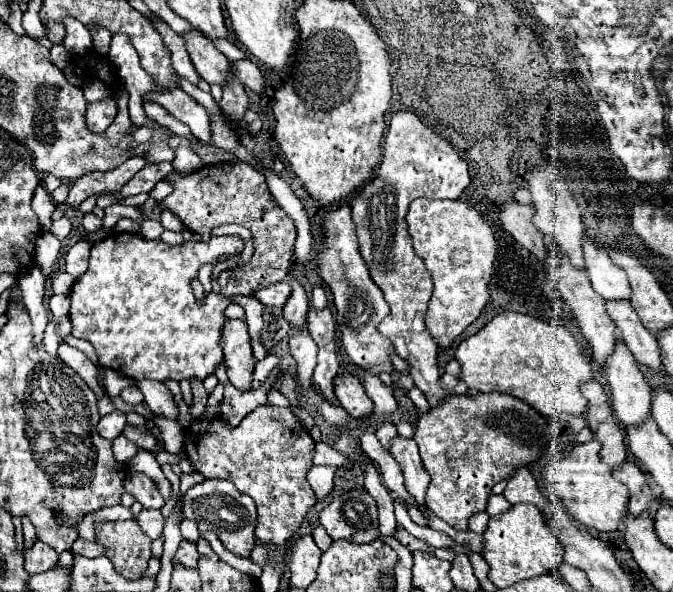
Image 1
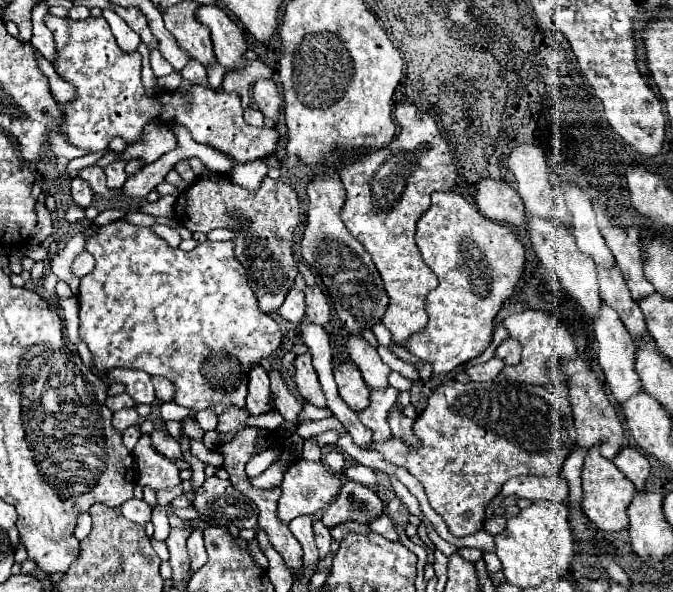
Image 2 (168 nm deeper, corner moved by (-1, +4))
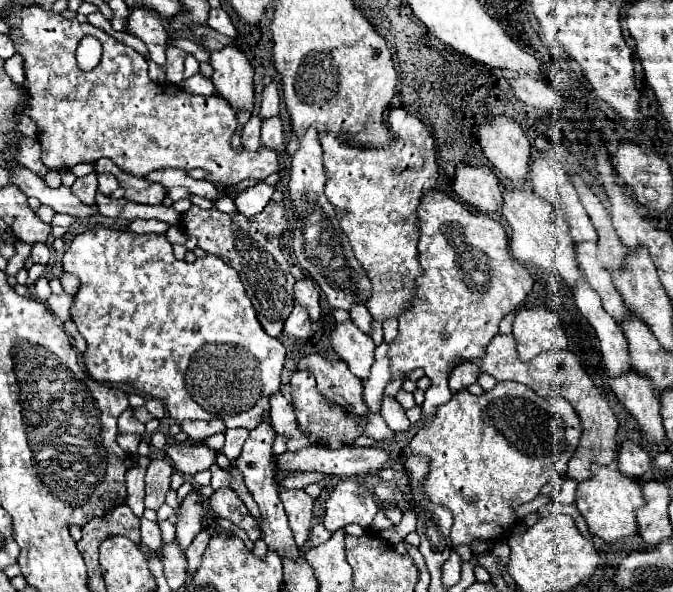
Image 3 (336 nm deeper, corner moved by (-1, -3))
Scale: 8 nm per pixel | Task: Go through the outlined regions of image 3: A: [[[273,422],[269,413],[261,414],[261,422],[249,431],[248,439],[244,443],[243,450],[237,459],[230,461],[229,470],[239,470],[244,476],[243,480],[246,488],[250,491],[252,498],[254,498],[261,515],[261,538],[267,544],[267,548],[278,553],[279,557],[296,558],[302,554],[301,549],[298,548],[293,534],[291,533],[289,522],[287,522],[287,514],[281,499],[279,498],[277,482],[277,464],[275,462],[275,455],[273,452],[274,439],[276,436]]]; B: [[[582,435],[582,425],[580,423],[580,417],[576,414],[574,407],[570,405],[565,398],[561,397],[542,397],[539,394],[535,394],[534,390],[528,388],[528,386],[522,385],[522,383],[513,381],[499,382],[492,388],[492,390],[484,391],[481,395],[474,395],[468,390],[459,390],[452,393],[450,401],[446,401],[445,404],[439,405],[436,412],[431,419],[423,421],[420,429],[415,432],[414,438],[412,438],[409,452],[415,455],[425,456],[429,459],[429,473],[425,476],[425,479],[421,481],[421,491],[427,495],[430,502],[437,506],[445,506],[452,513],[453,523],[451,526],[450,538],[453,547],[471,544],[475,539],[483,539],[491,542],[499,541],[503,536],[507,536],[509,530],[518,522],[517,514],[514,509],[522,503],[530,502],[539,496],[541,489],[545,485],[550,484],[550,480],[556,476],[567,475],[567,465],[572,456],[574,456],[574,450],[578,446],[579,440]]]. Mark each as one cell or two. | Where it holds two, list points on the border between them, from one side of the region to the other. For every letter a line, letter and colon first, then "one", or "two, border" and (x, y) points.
A: one
B: one

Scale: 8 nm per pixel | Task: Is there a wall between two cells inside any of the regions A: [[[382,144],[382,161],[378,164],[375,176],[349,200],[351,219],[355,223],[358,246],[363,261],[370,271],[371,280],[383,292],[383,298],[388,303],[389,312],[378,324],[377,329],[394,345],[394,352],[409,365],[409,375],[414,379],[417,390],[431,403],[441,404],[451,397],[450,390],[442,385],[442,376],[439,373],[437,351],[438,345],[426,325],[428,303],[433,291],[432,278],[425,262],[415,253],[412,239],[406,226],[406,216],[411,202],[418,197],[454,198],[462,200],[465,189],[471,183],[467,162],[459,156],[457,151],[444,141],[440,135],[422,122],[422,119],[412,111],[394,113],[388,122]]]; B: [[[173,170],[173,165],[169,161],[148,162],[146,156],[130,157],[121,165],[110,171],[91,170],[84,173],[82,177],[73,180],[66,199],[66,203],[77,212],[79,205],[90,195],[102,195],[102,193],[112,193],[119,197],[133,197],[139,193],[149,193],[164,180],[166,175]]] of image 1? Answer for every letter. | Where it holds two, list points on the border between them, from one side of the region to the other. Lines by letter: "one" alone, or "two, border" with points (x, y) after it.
A: one
B: two, border (147, 161), (119, 190), (119, 194)

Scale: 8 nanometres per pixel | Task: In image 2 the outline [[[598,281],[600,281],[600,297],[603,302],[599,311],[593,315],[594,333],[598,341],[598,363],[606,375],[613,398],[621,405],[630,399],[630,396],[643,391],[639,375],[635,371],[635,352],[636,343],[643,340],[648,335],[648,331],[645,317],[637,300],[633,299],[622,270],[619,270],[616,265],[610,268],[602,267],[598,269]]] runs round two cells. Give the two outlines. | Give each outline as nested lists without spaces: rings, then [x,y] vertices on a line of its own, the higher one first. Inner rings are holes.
[[[616,265],[610,268],[602,267],[598,269],[598,281],[600,281],[600,297],[603,304],[617,311],[635,343],[643,340],[648,335],[645,317],[637,300],[633,299],[622,270]]]
[[[601,304],[599,311],[594,316],[594,333],[596,333],[596,341],[598,341],[598,363],[608,387],[612,391],[613,398],[621,405],[630,396],[637,395],[642,390],[642,383],[638,373],[635,371],[635,352],[637,349],[636,343],[630,332],[623,325],[616,310],[606,304]]]

